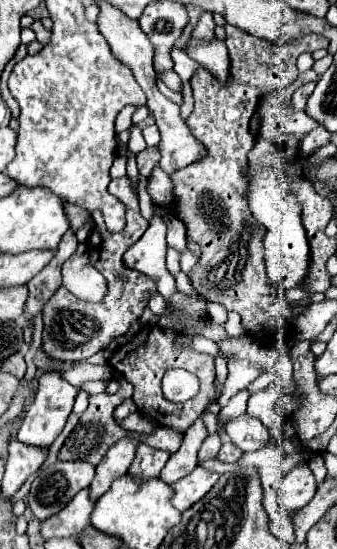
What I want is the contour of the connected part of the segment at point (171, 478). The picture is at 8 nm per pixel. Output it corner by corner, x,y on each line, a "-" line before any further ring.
203,412
200,418
192,424
190,430
186,430
184,434
184,442
180,446
178,452
174,452
170,456
170,460
166,462
166,466
162,468
160,472
160,478
168,484
174,484
178,482
182,476
188,476
196,466
198,466
198,450
200,450
200,444
204,442
204,438
208,436
206,434
206,428
202,424
202,418
207,412

